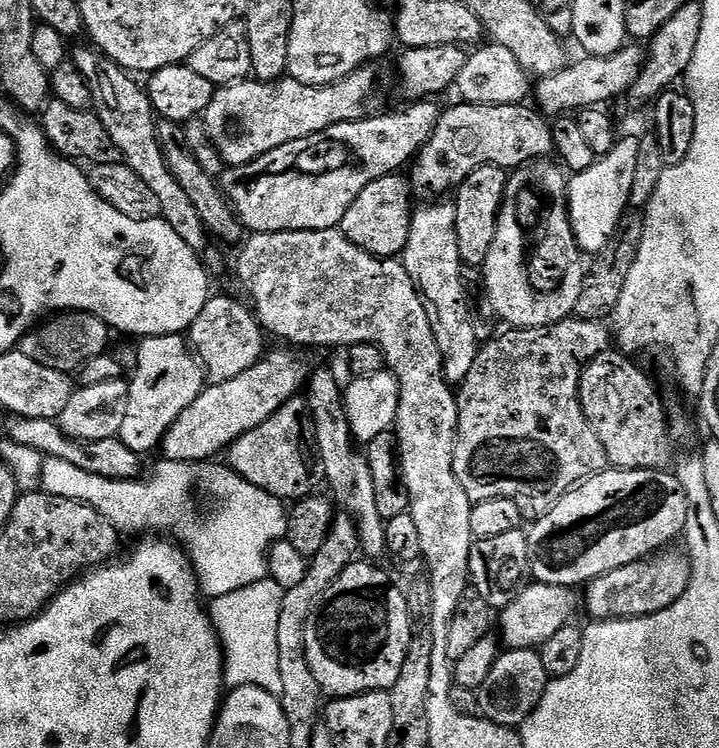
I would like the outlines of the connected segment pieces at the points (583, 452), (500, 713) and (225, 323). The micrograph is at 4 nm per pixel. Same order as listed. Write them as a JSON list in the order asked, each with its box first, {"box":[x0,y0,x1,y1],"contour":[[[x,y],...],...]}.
[{"box":[453,319,610,518],"contour":[[[557,319],[546,328],[508,330],[505,336],[500,336],[497,340],[490,341],[485,348],[483,345],[477,351],[476,361],[470,366],[470,372],[466,374],[464,381],[459,384],[458,391],[455,393],[457,432],[456,451],[453,454],[453,472],[471,501],[506,498],[510,502],[514,502],[514,506],[518,506],[518,510],[525,517],[535,518],[549,512],[571,488],[575,488],[576,485],[582,483],[583,480],[590,479],[591,476],[597,476],[609,467],[606,450],[602,446],[602,442],[598,442],[598,434],[594,434],[594,430],[588,425],[588,419],[584,417],[584,411],[580,405],[580,375],[588,361],[593,360],[598,354],[609,351],[610,332],[609,329],[607,332],[603,328],[605,325],[601,321],[571,319]]]},{"box":[474,648,550,729],"contour":[[[510,648],[501,651],[490,674],[474,692],[479,715],[498,726],[519,729],[539,704],[550,678],[542,666],[539,651],[534,648]]]},{"box":[186,295,266,384],"contour":[[[213,295],[204,303],[202,314],[198,314],[198,318],[194,318],[191,328],[186,333],[187,343],[200,368],[203,369],[208,384],[230,382],[234,378],[238,378],[238,374],[246,374],[246,370],[250,370],[250,366],[254,366],[259,362],[260,357],[265,355],[266,347],[264,348],[264,340],[260,337],[262,328],[254,321],[249,309],[243,303],[241,304],[235,304],[228,296]]]}]

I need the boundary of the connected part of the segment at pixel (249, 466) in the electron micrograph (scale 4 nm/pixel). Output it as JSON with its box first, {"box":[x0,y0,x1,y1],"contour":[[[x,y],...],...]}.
{"box":[226,399,313,502],"contour":[[[299,399],[283,404],[278,411],[270,414],[262,426],[254,426],[242,438],[238,438],[226,450],[227,467],[236,472],[243,480],[250,482],[250,486],[258,486],[258,490],[266,490],[271,496],[277,496],[281,502],[295,502],[313,495],[312,468],[304,457],[304,436],[306,440],[306,428],[300,425],[300,412],[302,416],[302,404]]]}

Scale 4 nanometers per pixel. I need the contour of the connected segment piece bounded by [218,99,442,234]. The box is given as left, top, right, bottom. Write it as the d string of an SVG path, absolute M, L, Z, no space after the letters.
M431 99L404 107L408 108L342 122L325 132L286 142L286 146L270 150L270 154L262 154L254 162L240 168L229 167L228 173L219 177L218 188L249 233L339 229L350 202L370 182L399 173L400 167L404 163L405 167L420 151L442 114L441 105Z

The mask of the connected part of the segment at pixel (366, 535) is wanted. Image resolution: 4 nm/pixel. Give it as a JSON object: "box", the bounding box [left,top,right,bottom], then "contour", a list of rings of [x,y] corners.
{"box":[306,368,388,558],"contour":[[[320,368],[311,373],[306,381],[306,393],[308,392],[308,404],[306,400],[306,412],[312,415],[312,428],[310,424],[310,436],[316,439],[316,452],[320,455],[320,464],[324,467],[324,480],[328,483],[331,499],[337,505],[340,504],[345,513],[352,517],[353,523],[356,524],[356,534],[359,540],[359,551],[364,552],[365,557],[376,558],[372,556],[385,555],[388,552],[388,543],[386,542],[386,530],[384,525],[386,521],[378,514],[378,506],[374,502],[374,476],[370,474],[368,457],[363,451],[356,452],[352,431],[348,426],[348,419],[344,414],[344,401],[342,399],[342,384],[336,381],[336,376],[326,369]]]}

